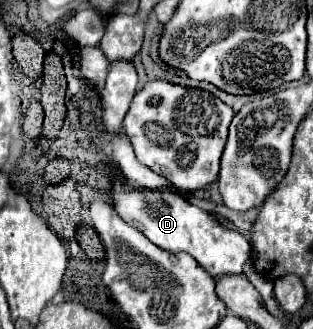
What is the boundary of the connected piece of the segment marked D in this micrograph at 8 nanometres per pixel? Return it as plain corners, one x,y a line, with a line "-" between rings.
116,178
112,200
118,216
122,216
126,224
140,230
152,244
162,250
190,254
212,276
240,274
244,262
252,254
252,248
242,234
220,226
212,214
200,210
198,206
190,204
184,196
174,194
172,190
132,188
124,180

